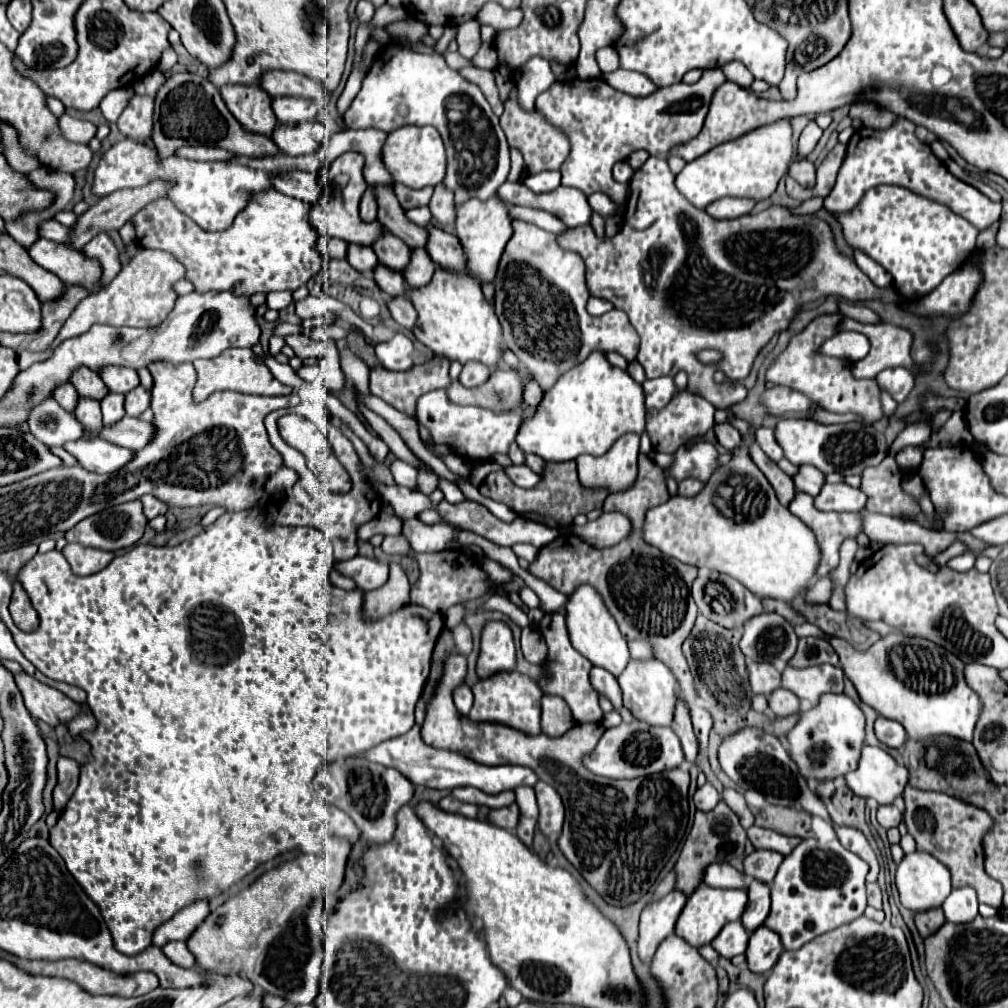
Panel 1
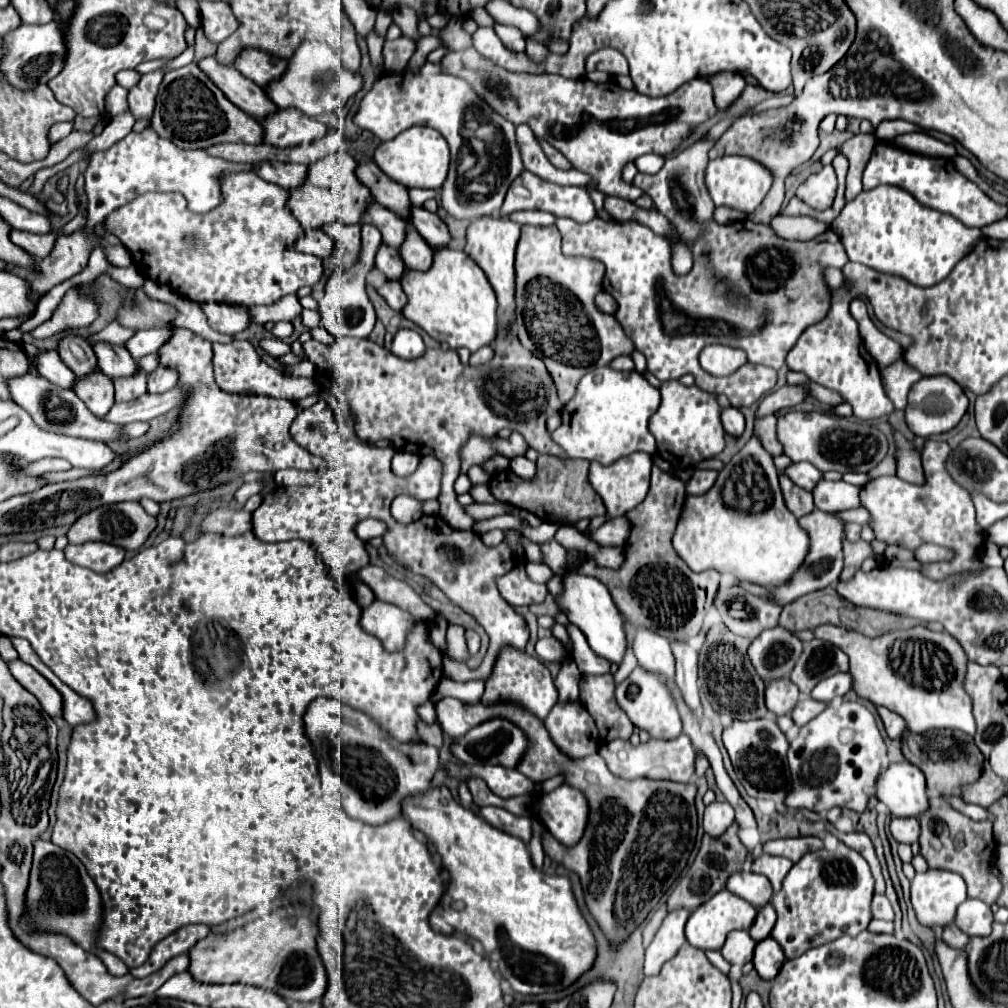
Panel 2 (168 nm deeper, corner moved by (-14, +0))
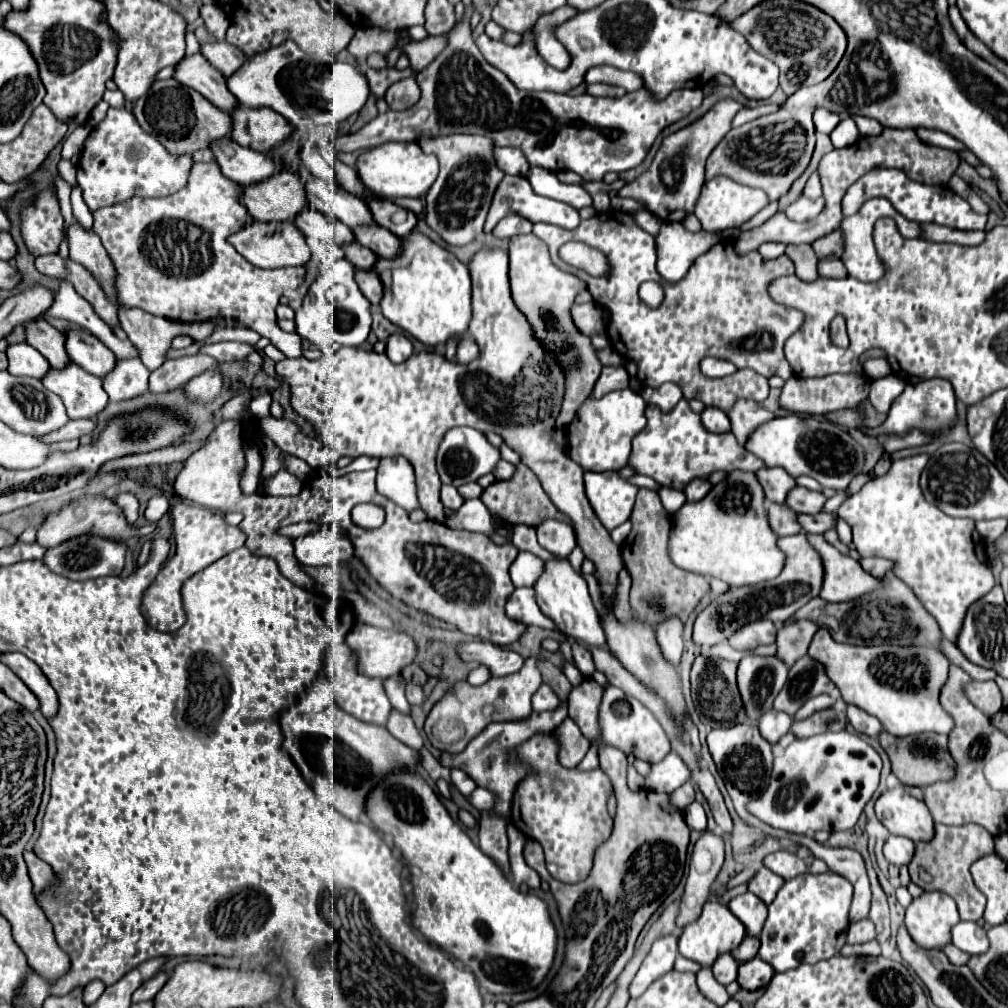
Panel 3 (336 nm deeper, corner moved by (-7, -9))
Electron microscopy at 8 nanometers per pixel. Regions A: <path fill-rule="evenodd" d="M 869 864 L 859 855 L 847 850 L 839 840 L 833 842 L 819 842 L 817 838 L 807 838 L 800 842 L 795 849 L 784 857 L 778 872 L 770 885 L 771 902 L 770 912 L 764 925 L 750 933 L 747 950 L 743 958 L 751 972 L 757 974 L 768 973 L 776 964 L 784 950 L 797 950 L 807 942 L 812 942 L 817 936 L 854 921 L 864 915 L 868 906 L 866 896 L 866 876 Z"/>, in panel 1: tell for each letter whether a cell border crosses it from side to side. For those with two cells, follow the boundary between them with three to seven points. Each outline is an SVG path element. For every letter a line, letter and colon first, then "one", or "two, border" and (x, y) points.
A: two, border (764, 925), (779, 935), (784, 949)

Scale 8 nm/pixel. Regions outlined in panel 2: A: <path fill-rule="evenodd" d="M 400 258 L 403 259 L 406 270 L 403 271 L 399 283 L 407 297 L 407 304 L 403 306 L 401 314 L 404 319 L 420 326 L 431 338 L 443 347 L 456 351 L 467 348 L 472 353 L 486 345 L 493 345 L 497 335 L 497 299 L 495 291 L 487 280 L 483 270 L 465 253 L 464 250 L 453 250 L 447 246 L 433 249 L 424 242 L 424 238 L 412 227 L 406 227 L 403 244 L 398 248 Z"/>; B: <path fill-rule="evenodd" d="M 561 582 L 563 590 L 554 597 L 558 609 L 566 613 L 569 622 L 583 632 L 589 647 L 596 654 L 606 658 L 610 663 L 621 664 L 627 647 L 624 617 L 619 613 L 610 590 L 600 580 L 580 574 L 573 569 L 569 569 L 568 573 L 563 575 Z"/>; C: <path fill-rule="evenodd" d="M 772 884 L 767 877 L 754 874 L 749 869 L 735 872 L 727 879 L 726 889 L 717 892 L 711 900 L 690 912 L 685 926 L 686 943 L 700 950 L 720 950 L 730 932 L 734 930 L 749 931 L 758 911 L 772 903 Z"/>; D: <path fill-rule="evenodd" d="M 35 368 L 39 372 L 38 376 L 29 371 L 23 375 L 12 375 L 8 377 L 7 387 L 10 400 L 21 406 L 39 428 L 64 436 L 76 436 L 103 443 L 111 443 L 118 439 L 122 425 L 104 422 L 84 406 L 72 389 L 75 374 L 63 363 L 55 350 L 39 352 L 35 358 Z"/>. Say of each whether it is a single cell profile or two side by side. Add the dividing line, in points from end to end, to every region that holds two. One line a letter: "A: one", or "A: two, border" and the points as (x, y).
A: two, border (434, 249), (432, 261), (427, 269), (406, 269)
B: one
C: two, border (726, 889), (748, 901), (758, 910)
D: two, border (39, 375), (46, 377), (61, 387), (71, 389)

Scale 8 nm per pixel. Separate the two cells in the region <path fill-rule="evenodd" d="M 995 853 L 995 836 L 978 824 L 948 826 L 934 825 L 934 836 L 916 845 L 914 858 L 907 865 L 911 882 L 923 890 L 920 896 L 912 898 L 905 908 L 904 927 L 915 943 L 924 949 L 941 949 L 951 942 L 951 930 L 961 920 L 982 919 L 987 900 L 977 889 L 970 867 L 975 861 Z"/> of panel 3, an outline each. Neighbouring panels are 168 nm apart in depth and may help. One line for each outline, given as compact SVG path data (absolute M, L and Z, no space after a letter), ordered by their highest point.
M940 823L934 825L934 836L916 845L914 858L907 865L911 882L923 891L944 891L956 901L961 920L975 921L982 919L987 900L977 889L970 867L975 861L995 853L995 836L978 824L948 826Z
M923 891L905 908L904 927L924 949L941 949L951 942L951 930L961 921L957 904L944 891Z

